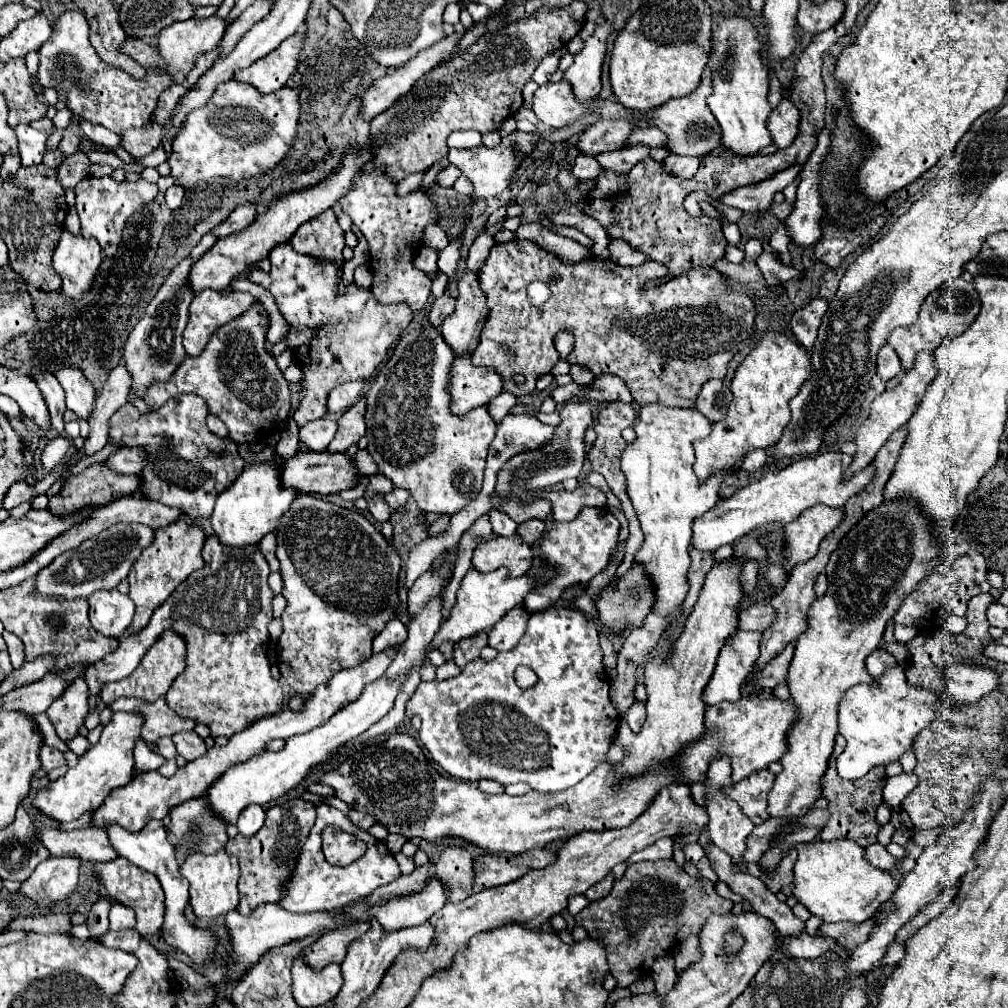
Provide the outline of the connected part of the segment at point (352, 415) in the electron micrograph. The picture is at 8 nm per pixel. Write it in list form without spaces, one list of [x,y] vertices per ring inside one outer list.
[[[360,398],[338,418],[338,432],[326,450],[328,454],[346,452],[352,444],[356,444],[364,436],[364,430],[366,430],[364,428],[364,410],[366,410],[366,400]]]

